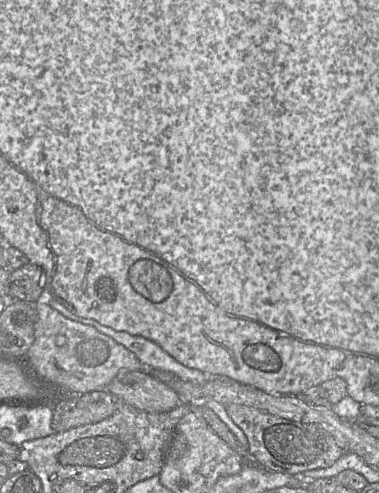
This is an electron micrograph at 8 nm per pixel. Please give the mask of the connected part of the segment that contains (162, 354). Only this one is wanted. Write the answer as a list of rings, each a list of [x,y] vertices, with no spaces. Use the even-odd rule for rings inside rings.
[[[45,296],[44,300],[64,317],[85,325],[90,325],[102,334],[111,337],[117,343],[126,347],[135,354],[143,365],[143,368],[154,368],[155,370],[168,371],[177,375],[182,380],[192,382],[194,384],[203,384],[208,379],[212,378],[200,370],[189,368],[181,364],[157,343],[147,338],[132,335],[124,331],[116,331],[98,323],[94,319],[77,316],[65,306],[60,304],[57,300],[53,299],[53,297]]]

